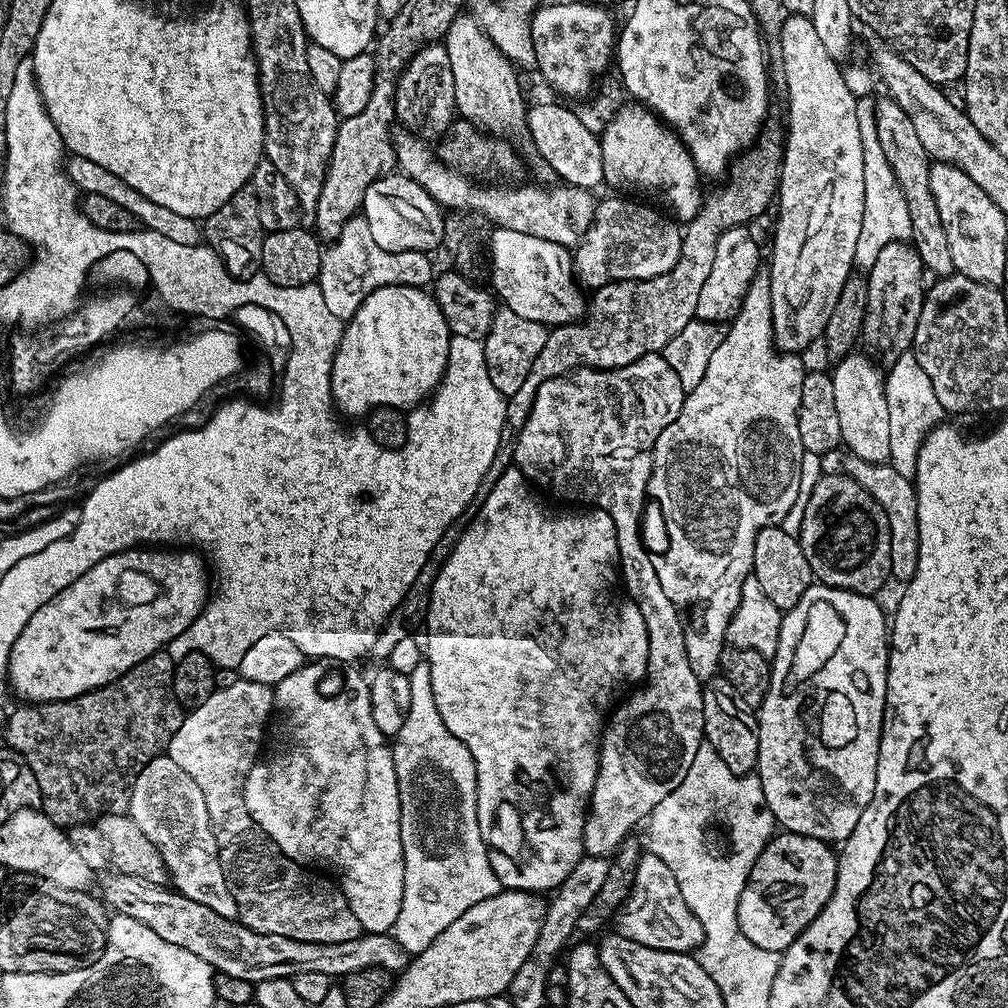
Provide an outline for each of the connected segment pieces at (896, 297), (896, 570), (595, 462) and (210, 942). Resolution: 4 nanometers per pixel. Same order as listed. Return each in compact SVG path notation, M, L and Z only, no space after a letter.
M901 242L882 248L882 254L878 254L874 266L866 272L868 313L864 319L862 344L868 348L881 348L892 358L911 349L914 330L918 330L918 318L924 305L924 276L924 263L911 243Z
M851 454L845 455L843 471L857 480L863 488L872 495L874 502L882 506L886 514L886 522L890 526L890 566L892 576L900 582L911 580L916 573L916 559L918 558L918 534L916 533L916 519L918 506L916 505L916 486L911 479L898 474L891 464L875 464L866 462L862 458Z
M658 352L646 354L646 358L638 358L638 362L630 362L630 366L621 368L601 370L579 367L567 376L555 376L538 386L530 414L514 438L515 467L533 485L541 489L552 488L553 494L564 500L577 500L580 503L577 505L601 508L615 518L621 538L618 550L622 580L638 610L642 610L648 631L646 683L637 687L611 713L606 724L606 738L600 741L600 765L592 791L592 803L584 822L584 851L589 856L611 857L633 831L632 827L639 820L640 823L647 821L654 806L658 806L658 802L662 802L662 798L666 798L666 794L670 794L670 790L674 790L674 786L686 778L686 770L690 770L694 754L698 754L700 745L705 743L704 688L694 670L690 670L690 658L686 658L684 622L681 613L676 611L670 598L666 598L666 593L662 591L653 557L648 557L640 541L640 515L644 512L644 500L648 496L652 451L658 442L658 434L678 418L685 395L678 374Z
M112 874L104 884L102 900L109 909L121 916L129 916L154 930L158 938L198 954L217 973L225 972L231 977L246 979L252 985L270 978L293 978L305 973L319 973L331 978L343 978L367 968L379 968L381 972L399 974L410 959L409 953L397 942L395 935L365 931L350 942L319 944L298 942L294 938L282 938L280 934L262 934L250 930L239 919L229 918L194 902L168 886L151 884L142 878L130 878Z

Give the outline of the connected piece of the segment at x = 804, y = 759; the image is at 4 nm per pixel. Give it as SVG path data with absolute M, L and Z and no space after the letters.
M813 582L806 590L806 594L802 594L802 598L798 598L795 606L783 613L776 654L770 660L772 666L770 686L766 690L766 698L760 703L758 709L758 758L754 772L762 782L762 794L766 794L766 806L770 806L777 825L785 832L802 834L829 842L846 841L850 838L854 826L858 826L858 818L862 818L866 806L870 806L870 798L874 798L874 786L878 774L878 754L880 753L880 731L884 725L890 647L890 624L886 616L884 620L884 612L880 609L878 601L879 599L871 596L863 596L850 590L832 588L829 584Z

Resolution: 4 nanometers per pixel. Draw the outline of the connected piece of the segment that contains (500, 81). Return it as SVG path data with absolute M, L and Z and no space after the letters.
M471 14L459 15L442 43L450 58L450 74L454 74L457 113L461 117L464 115L476 130L489 137L509 136L521 157L531 157L534 149L532 135L528 133L529 105L524 104L520 80L516 77L515 68L500 50L501 45L484 33L484 25L479 24Z

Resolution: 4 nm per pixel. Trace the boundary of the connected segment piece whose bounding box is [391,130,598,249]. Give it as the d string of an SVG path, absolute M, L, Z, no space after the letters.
M396 130L391 133L393 150L399 171L431 194L441 209L461 208L464 212L477 212L498 228L518 230L518 234L532 234L546 242L561 244L571 249L580 243L595 217L597 197L589 189L559 186L553 192L543 192L528 184L525 188L475 188L463 171L457 170L438 159L427 139L415 132Z

